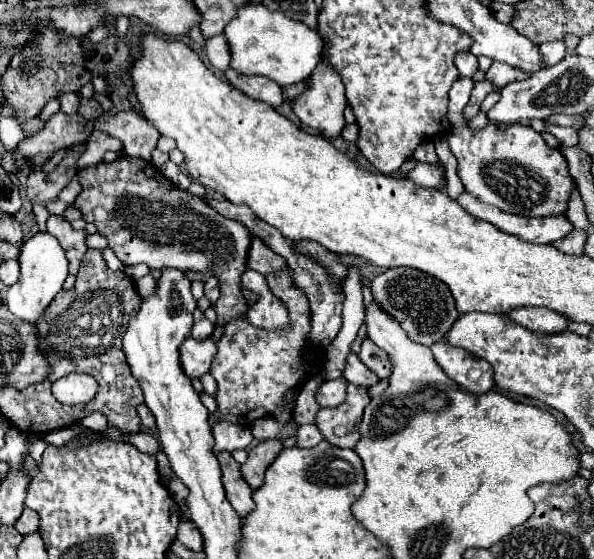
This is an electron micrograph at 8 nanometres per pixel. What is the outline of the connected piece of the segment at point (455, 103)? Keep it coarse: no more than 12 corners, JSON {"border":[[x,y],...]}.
{"border":[[458,78],[450,88],[450,120],[466,124],[462,108],[470,98],[472,78]]}

